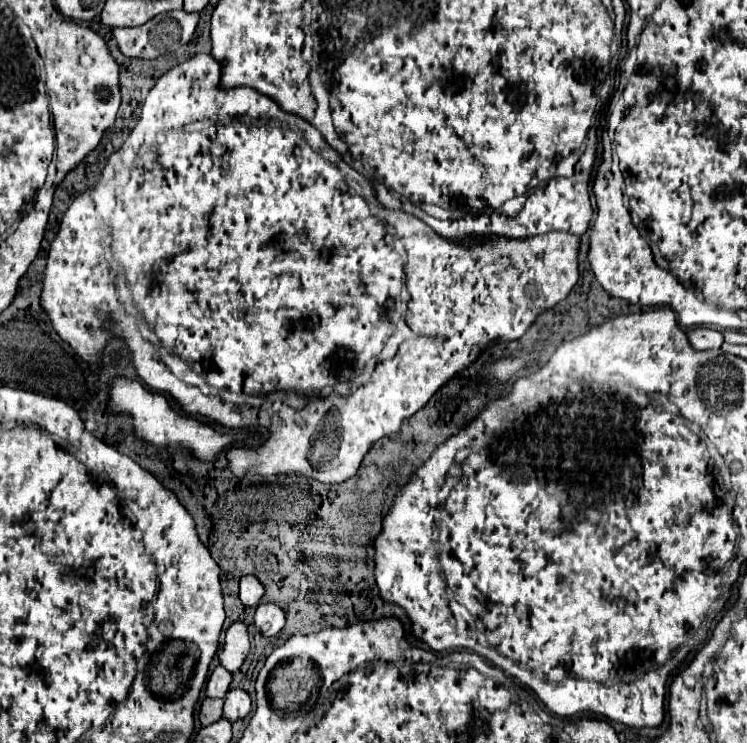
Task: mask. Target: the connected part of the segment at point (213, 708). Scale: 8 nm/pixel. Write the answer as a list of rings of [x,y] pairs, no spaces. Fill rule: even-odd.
[[[204,699],[198,711],[198,719],[202,725],[210,725],[216,723],[218,719],[222,719],[222,699]]]

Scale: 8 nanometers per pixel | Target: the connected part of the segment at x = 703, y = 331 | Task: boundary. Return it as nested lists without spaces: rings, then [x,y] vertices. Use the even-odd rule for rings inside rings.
[[[708,327],[690,329],[690,331],[686,331],[686,337],[688,337],[690,345],[694,349],[698,349],[698,351],[704,351],[704,349],[720,349],[720,345],[724,343],[722,333],[716,331],[716,329],[708,329]]]

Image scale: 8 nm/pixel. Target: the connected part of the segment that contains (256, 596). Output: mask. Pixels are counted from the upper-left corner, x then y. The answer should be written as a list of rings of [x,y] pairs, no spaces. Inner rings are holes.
[[[244,575],[240,579],[240,601],[246,607],[256,607],[264,595],[264,587],[254,575]]]

